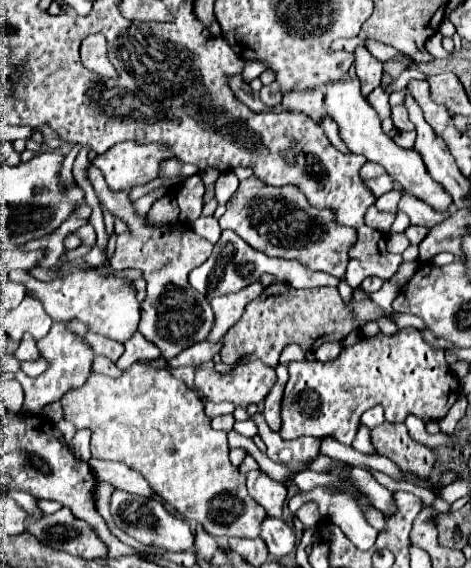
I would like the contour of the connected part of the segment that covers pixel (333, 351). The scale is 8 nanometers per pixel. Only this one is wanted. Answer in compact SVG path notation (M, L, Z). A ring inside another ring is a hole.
M325 344L315 352L315 356L321 362L329 362L329 360L335 360L341 354L341 350L343 350L343 344Z

